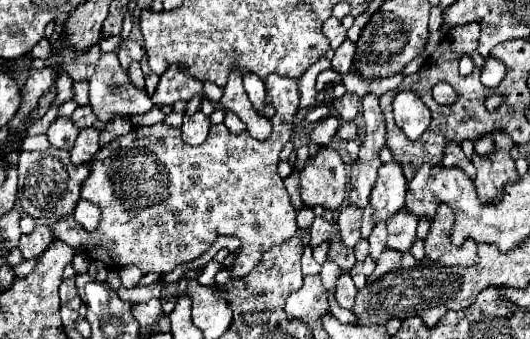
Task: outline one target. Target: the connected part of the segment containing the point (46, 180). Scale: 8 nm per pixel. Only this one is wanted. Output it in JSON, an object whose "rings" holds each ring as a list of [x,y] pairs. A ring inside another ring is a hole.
{"rings":[[[50,146],[44,152],[22,152],[18,162],[18,196],[16,208],[22,214],[32,218],[54,218],[62,214],[70,214],[76,208],[78,194],[82,182],[90,174],[90,164],[84,162],[74,166],[70,160],[70,152]]]}

